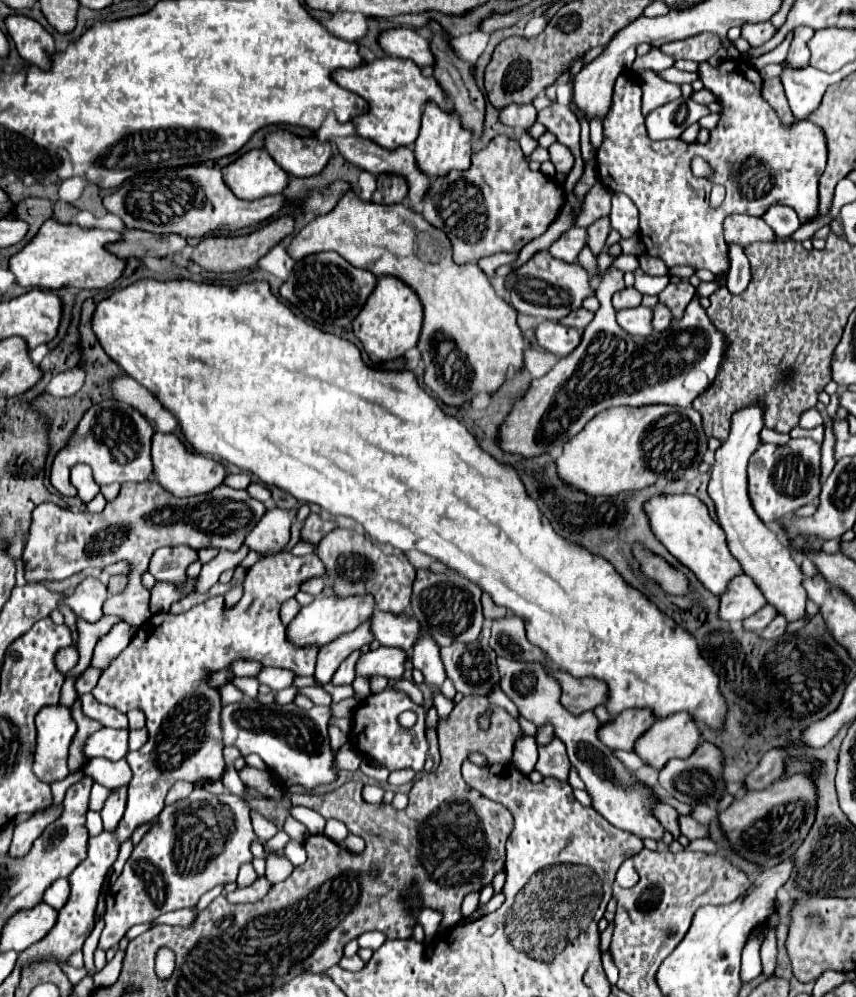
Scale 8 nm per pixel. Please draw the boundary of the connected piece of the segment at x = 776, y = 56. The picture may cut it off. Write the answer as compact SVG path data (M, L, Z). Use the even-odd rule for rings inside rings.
M791 31L784 41L777 46L774 50L763 54L762 56L753 59L750 62L756 70L760 71L764 66L768 66L768 64L782 64L787 57L789 46L791 44L791 37L793 37L793 31Z

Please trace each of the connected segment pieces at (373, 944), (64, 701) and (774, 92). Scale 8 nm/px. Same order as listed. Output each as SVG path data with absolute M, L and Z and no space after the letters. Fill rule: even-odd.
M366 932L366 934L358 936L358 944L360 944L360 948L378 950L384 942L386 942L386 936L384 936L382 932Z
M66 678L64 686L62 686L60 704L62 704L62 706L68 706L68 708L70 708L70 706L76 702L76 698L78 698L78 694L76 694L76 690L74 690L74 678Z
M770 78L764 82L764 88L762 88L762 96L766 98L766 102L778 112L780 120L784 124L792 124L794 118L792 118L792 112L788 108L788 100L786 100L786 94L782 90L782 82L780 78Z

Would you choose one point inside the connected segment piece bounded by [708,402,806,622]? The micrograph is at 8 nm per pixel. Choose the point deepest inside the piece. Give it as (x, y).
(765, 559)

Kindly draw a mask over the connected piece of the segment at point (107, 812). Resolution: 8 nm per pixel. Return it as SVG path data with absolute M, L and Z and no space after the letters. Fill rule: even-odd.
M126 786L114 790L114 794L106 800L104 808L102 808L102 822L104 822L104 830L114 830L114 826L118 826L122 814L126 810Z

